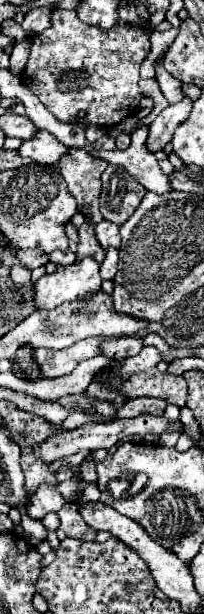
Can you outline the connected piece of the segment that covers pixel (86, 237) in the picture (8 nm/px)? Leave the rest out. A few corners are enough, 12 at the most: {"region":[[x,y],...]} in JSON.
{"region":[[89,223],[79,227],[77,259],[95,257],[99,263],[105,251],[95,237],[95,229]]}

